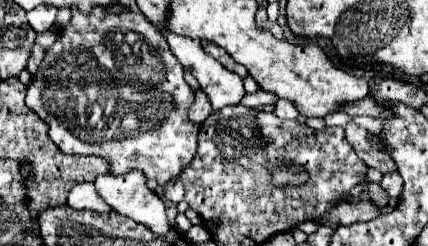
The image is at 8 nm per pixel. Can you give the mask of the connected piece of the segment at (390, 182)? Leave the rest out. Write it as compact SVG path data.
M393 171L389 175L383 175L383 179L381 179L379 185L387 191L389 197L395 197L395 199L401 195L401 189L403 189L403 181L401 181L401 177L399 177L397 171Z

